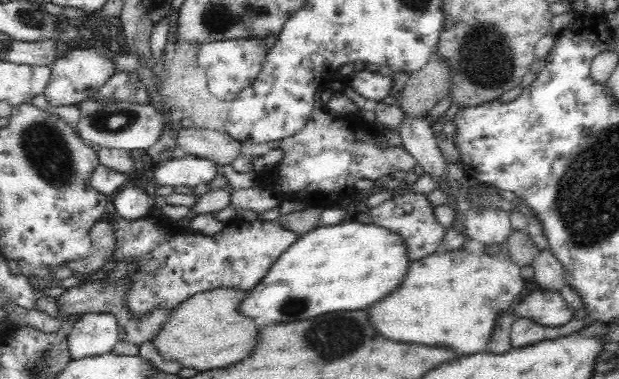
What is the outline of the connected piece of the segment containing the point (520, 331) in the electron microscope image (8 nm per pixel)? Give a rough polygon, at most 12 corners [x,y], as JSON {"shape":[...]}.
{"shape":[[528,318],[511,328],[510,348],[562,338],[572,328],[550,328]]}

